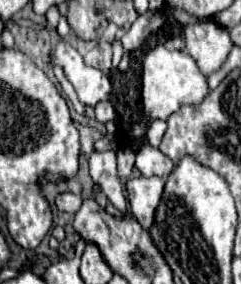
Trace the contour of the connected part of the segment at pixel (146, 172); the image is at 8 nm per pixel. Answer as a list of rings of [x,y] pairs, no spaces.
[[[149,144],[141,146],[139,152],[137,152],[137,168],[143,176],[161,176],[161,178],[167,178],[169,172],[173,170],[173,160],[169,156],[165,156],[159,148],[153,148]]]

